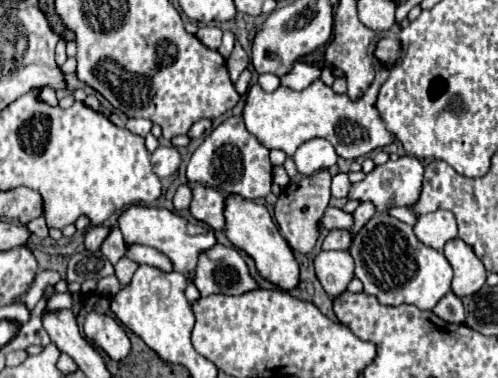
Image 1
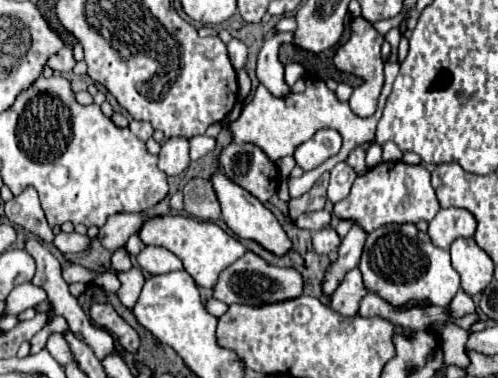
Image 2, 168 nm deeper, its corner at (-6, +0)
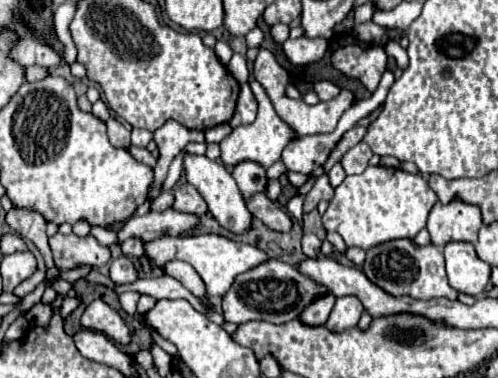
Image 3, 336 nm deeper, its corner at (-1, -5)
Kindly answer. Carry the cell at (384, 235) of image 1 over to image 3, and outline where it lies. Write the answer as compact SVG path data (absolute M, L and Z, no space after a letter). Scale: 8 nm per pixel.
M393 239L367 249L367 257L361 269L369 277L369 281L373 281L377 287L395 297L409 295L413 299L433 299L433 297L457 299L459 295L447 281L443 251L435 245L419 247L415 245L413 239Z

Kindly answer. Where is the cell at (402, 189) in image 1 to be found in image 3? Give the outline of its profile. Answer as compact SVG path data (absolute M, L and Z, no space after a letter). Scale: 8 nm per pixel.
M375 165L367 167L361 175L345 177L335 189L329 209L323 213L323 227L339 233L347 247L369 249L391 239L413 239L425 227L427 215L435 203L437 195L421 175Z

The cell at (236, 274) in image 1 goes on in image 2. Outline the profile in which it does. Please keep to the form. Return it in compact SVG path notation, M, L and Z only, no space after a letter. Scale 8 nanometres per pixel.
M246 252L240 260L228 266L214 286L214 298L224 304L248 304L248 306L262 306L262 304L276 304L282 300L292 300L302 294L304 280L302 274L294 268L282 268L266 262L254 252Z

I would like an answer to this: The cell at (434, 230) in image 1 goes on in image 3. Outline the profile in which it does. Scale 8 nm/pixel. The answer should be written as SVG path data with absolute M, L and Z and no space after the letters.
M451 201L449 205L435 203L427 219L431 243L437 247L445 247L451 241L475 243L481 225L481 211L461 201Z

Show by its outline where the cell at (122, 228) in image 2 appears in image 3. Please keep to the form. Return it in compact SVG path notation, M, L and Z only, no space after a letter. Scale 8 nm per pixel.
M167 209L163 213L147 213L143 217L131 217L117 231L117 243L121 245L125 239L137 237L143 243L153 241L163 235L181 235L187 229L197 225L197 217L189 213L179 213L175 209Z

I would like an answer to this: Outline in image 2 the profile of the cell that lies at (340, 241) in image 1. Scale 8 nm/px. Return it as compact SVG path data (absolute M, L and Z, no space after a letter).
M322 228L318 232L312 232L312 246L314 246L314 252L318 254L330 254L338 248L338 244L340 244L340 238L332 228Z

